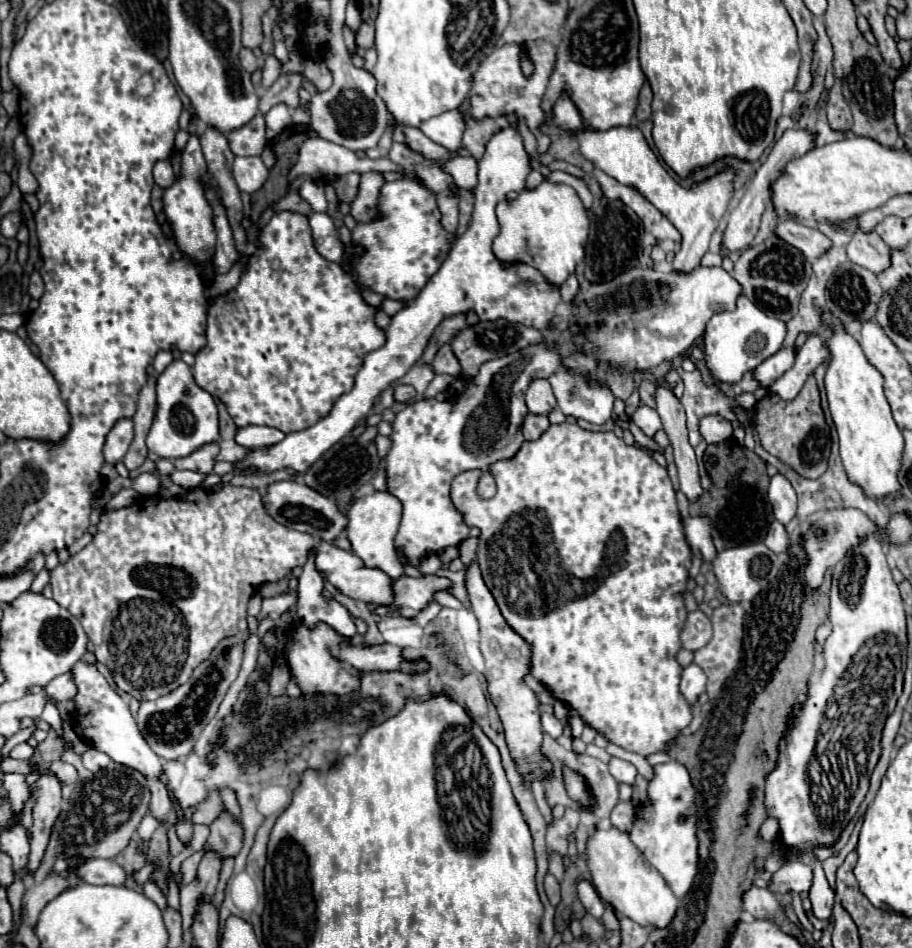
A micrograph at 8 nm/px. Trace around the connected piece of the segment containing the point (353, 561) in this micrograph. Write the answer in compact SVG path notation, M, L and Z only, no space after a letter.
M321 542L315 548L315 568L319 570L319 574L325 580L329 580L337 590L341 590L349 598L371 602L371 604L389 604L391 602L391 578L377 568L365 568L363 562L353 552L345 552L341 548L333 546L331 542Z

